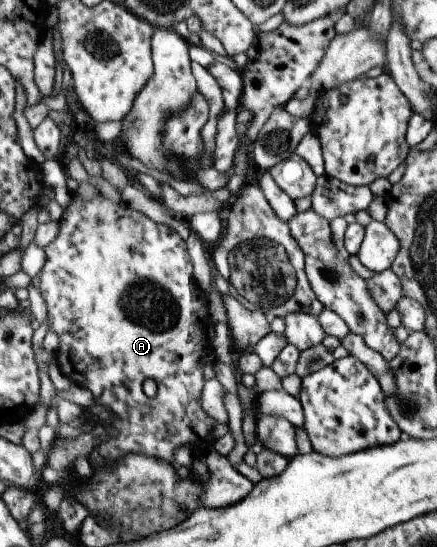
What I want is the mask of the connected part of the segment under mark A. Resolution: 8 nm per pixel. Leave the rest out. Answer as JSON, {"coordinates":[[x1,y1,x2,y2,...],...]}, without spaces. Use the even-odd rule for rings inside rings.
{"coordinates":[[72,193,71,202,63,209,61,218,57,221,56,236,44,246,43,251,45,252,45,261,38,271,38,288,46,305,46,320,48,320,49,331,54,332,58,337,58,348,54,353,54,363,69,381,90,390,95,404,109,408,115,416,111,426,100,422,96,426,96,432,94,433,95,445,87,456,92,473,95,473,96,467,107,467,113,463,113,460,119,459,119,456,128,453,145,454,172,463,173,452,180,445,188,445,195,456,203,455,212,450,215,439,210,431,217,422,210,418,200,406,201,390,205,383,202,377,202,368,200,368,200,354,206,348,206,343,202,343,202,336,204,336,206,329,215,322,210,320,204,294,193,279,193,266,182,238,174,229,165,224,153,222,140,211,130,209,121,201,112,202,100,193,91,200,85,200],[144,380,152,380,156,385,154,398,144,395,142,391]]}

